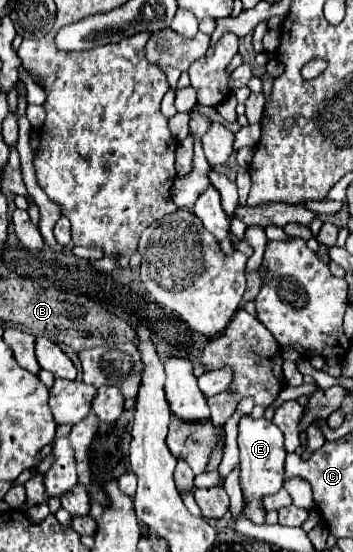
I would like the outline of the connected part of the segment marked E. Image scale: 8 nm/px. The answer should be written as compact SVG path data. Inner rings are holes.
M242 415L238 423L238 447L240 447L240 487L244 493L242 517L250 519L256 525L266 521L264 497L274 495L282 489L284 483L284 433L266 419L252 419Z

